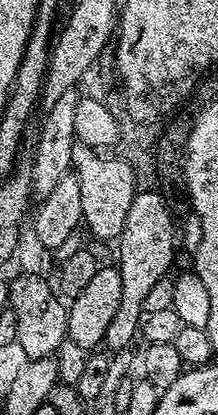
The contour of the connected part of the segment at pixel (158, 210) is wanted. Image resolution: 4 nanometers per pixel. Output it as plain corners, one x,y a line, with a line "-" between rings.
140,191
130,205
130,211
126,214
124,229
118,238
120,245
120,262
118,268
122,279
122,299
118,303
118,311
114,319
110,319
110,327
106,327
106,335
103,344
109,345
112,351
124,351
128,344
138,337
141,332
141,320
145,316
144,300
150,295
151,289
159,280
167,278
172,265
172,252
176,249
176,237
172,234
172,213
169,202
164,200
163,193
159,191

